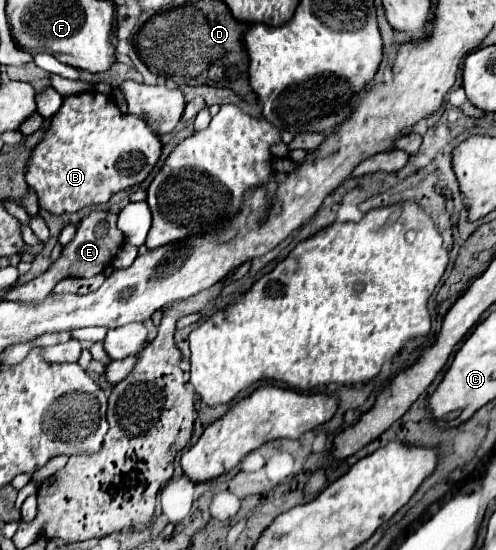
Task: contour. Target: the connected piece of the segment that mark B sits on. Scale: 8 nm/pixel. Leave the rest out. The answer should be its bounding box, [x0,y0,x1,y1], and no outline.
[25,91,161,213]

